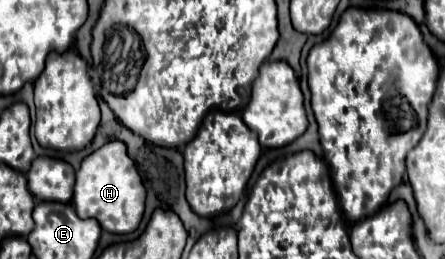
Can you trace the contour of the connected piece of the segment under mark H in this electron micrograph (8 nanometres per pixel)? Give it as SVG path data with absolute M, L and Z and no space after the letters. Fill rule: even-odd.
M111 140L83 160L77 172L73 208L79 218L95 218L101 228L111 234L129 234L139 228L145 210L145 194L145 186L135 162L127 156L125 144Z

